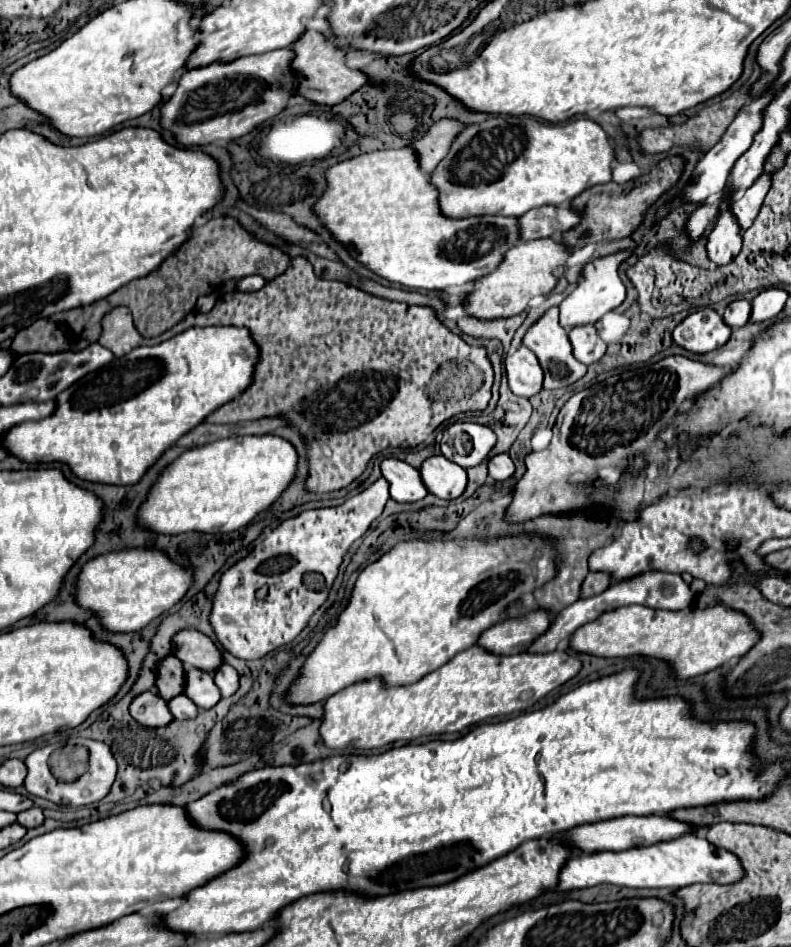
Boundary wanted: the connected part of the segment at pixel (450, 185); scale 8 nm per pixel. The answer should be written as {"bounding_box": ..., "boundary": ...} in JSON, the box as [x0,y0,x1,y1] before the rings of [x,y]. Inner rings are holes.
{"bounding_box":[430,114,616,216],"boundary":[[[500,114],[460,132],[446,160],[430,174],[430,180],[438,184],[446,216],[522,216],[530,208],[570,204],[586,188],[610,182],[614,160],[616,152],[610,136],[592,120],[548,124],[534,116]]]}

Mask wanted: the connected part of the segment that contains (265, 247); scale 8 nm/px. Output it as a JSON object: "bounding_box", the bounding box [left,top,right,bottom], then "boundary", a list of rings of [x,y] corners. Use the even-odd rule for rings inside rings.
{"bounding_box":[54,218,292,342],"boundary":[[[212,218],[202,228],[194,228],[194,236],[190,238],[190,244],[184,244],[170,260],[164,260],[162,268],[152,272],[146,278],[138,278],[114,294],[96,300],[88,306],[64,310],[54,316],[56,322],[68,324],[74,334],[80,338],[86,338],[90,342],[96,342],[102,332],[102,318],[116,306],[128,306],[134,324],[142,336],[158,336],[172,328],[174,324],[182,322],[186,314],[190,314],[196,306],[198,296],[204,296],[212,290],[212,284],[220,286],[230,278],[244,278],[250,274],[260,274],[266,280],[272,280],[274,276],[280,276],[288,266],[292,258],[266,242],[260,242],[252,232],[248,232],[236,218]]]}

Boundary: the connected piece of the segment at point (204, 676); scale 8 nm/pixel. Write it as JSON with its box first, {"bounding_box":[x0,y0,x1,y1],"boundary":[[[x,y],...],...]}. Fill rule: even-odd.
{"bounding_box":[184,668,222,710],"boundary":[[[186,668],[186,692],[184,694],[190,700],[194,700],[194,704],[200,710],[214,708],[222,700],[220,690],[214,684],[214,676],[198,668]]]}

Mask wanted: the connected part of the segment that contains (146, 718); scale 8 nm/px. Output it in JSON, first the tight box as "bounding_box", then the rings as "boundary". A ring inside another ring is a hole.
{"bounding_box":[130,692,174,728],"boundary":[[[144,692],[138,698],[134,698],[134,702],[130,704],[130,714],[142,726],[150,726],[150,728],[168,726],[174,720],[168,702],[162,700],[162,696],[158,696],[156,692]]]}

